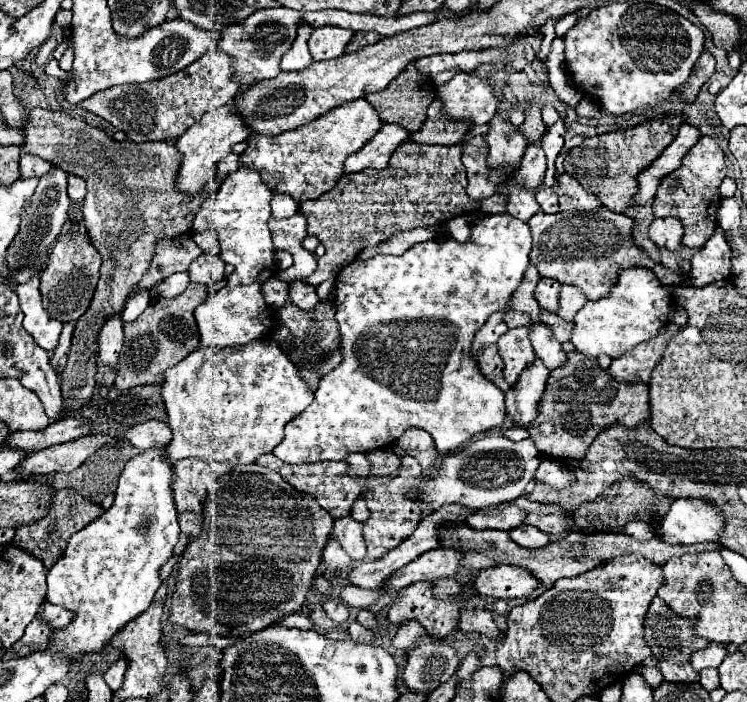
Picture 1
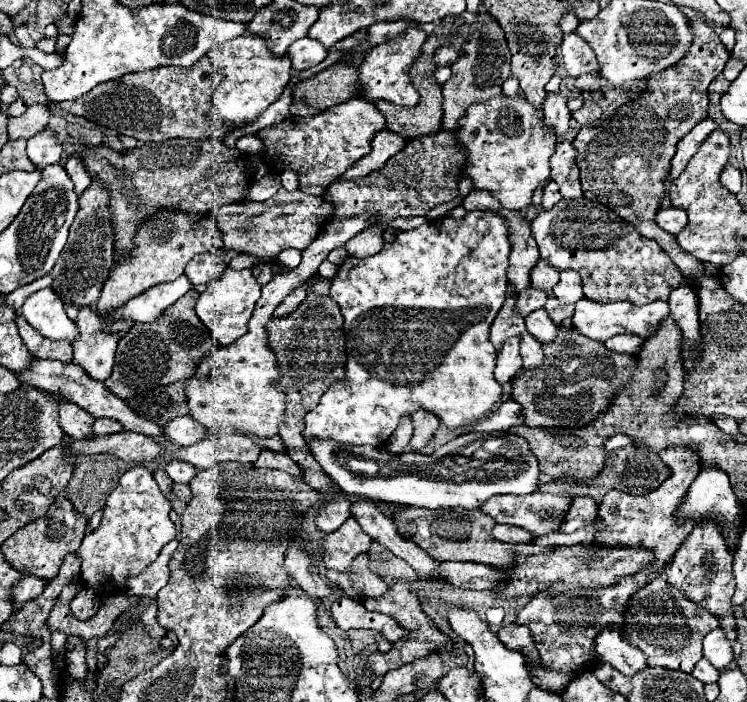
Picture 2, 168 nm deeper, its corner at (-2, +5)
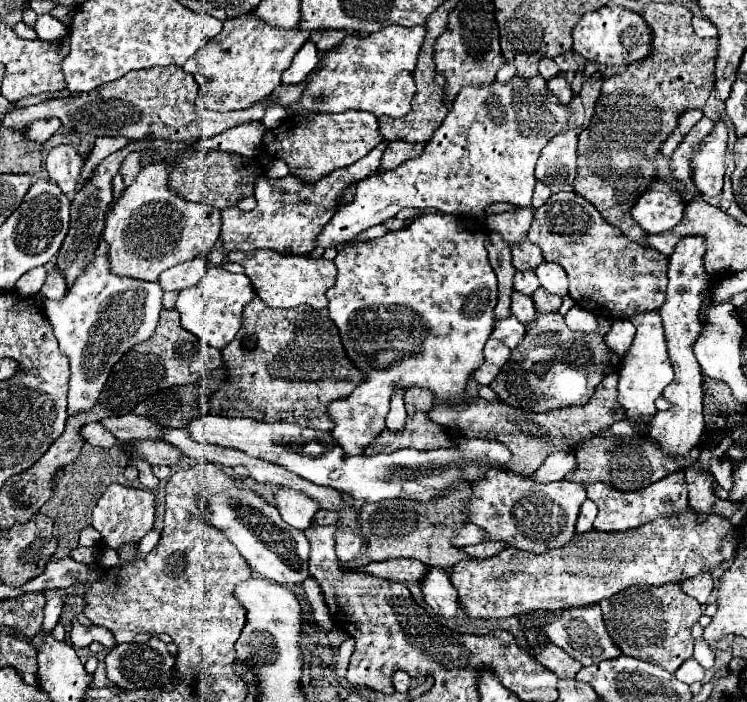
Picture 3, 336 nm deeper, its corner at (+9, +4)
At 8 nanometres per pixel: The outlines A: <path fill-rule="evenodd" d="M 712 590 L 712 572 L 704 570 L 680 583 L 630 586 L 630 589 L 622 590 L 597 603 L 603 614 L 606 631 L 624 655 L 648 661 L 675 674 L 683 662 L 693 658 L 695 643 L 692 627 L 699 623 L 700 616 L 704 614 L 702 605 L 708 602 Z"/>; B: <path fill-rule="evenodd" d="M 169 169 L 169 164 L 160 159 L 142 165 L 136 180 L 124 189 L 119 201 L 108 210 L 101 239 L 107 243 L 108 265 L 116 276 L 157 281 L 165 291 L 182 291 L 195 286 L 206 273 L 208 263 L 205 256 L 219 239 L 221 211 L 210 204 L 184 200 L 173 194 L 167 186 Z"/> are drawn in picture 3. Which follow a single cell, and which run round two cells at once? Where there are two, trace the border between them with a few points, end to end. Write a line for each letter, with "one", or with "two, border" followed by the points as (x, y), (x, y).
A: two, border (679, 583), (679, 586), (701, 605)
B: two, border (204, 256), (202, 254), (197, 255), (182, 263), (171, 265), (159, 274), (157, 281)

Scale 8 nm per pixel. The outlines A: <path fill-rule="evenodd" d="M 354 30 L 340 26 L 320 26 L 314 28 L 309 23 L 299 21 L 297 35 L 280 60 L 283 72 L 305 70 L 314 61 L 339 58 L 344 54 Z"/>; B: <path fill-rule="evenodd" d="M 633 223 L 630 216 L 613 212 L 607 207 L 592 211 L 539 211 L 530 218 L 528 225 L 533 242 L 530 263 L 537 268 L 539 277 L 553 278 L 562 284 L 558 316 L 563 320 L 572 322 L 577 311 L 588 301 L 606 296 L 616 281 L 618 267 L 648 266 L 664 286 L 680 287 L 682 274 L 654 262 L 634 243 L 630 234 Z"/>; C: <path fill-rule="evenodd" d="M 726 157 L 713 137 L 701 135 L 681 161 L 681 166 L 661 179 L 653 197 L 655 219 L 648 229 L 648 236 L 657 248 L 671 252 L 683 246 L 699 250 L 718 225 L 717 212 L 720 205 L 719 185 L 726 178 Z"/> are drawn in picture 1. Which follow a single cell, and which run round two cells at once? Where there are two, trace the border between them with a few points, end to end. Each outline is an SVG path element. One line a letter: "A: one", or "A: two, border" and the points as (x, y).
A: two, border (314, 28), (309, 34), (307, 41), (308, 52), (313, 61)
B: two, border (562, 285), (566, 284), (577, 287), (586, 297), (587, 301)
C: two, border (655, 217), (676, 217), (683, 226), (682, 243), (684, 245)

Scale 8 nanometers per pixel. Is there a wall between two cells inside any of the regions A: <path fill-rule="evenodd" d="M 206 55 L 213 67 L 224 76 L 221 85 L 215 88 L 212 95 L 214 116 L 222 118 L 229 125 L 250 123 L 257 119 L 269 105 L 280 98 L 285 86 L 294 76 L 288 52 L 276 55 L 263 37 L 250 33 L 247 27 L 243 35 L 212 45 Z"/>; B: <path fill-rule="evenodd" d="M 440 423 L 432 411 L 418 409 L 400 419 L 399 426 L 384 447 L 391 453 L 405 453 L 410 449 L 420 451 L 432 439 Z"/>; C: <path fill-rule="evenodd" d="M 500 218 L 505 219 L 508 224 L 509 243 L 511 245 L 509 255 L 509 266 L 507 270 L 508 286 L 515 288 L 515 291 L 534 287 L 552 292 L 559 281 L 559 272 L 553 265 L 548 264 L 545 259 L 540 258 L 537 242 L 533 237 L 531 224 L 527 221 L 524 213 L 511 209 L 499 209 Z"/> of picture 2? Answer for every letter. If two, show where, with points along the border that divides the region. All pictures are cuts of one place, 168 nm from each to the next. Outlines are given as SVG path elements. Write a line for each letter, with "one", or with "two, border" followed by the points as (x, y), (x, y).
A: one
B: two, border (412, 415), (413, 431), (409, 441), (411, 448)
C: two, border (539, 257), (530, 269), (530, 285)

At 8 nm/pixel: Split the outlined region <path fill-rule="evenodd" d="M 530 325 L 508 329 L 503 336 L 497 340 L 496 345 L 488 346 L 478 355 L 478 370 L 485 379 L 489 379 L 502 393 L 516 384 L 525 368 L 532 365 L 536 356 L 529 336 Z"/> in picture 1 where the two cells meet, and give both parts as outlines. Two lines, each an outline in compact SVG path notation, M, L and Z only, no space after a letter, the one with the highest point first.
M530 325L508 329L496 342L498 354L504 364L503 379L510 387L516 384L523 370L538 357L531 345L529 331Z
M497 345L488 346L478 355L478 370L485 379L489 379L502 393L509 390L507 382L503 379L504 364L498 354Z

